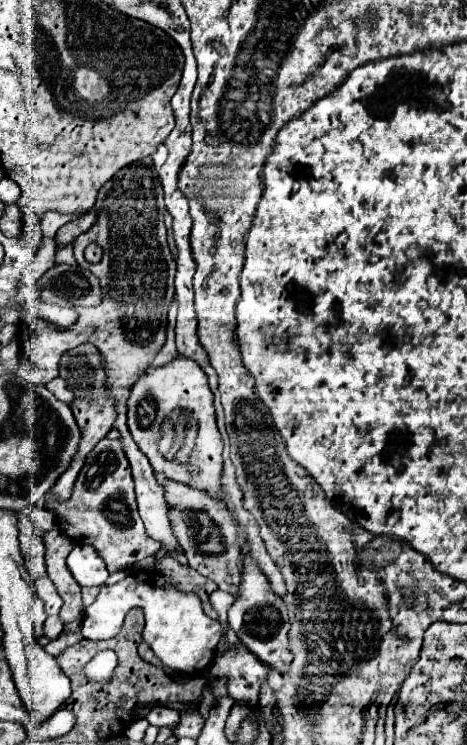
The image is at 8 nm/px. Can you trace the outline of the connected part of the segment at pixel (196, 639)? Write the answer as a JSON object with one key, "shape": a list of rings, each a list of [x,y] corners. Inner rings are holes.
{"shape":[[[141,570],[137,574],[129,574],[125,580],[113,586],[101,586],[97,600],[89,608],[85,608],[81,628],[83,638],[113,638],[121,630],[123,618],[131,608],[143,610],[145,642],[151,646],[163,666],[179,674],[197,674],[215,658],[215,650],[221,640],[221,624],[203,612],[197,594],[177,590],[171,578],[157,574],[157,570]]]}

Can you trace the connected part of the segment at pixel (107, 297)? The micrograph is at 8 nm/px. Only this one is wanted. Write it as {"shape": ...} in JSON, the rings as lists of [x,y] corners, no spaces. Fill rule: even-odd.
{"shape":[[[147,156],[121,168],[107,182],[107,186],[99,190],[93,210],[97,212],[97,222],[89,232],[81,234],[73,242],[73,254],[81,268],[87,268],[95,272],[95,276],[99,276],[103,288],[103,302],[97,308],[79,308],[81,316],[77,324],[69,326],[67,330],[45,326],[41,332],[37,332],[37,336],[33,336],[33,342],[25,346],[25,356],[33,364],[21,364],[21,368],[17,368],[15,374],[31,384],[45,386],[47,382],[59,376],[59,358],[67,350],[87,342],[97,346],[105,366],[105,388],[115,400],[115,428],[121,434],[121,444],[131,466],[139,516],[149,536],[153,536],[167,548],[179,548],[167,520],[163,488],[157,484],[149,460],[137,448],[127,430],[129,392],[133,384],[149,370],[155,354],[165,344],[167,310],[175,294],[175,258],[171,256],[167,244],[167,230],[163,222],[163,186],[155,174],[153,160]],[[91,242],[97,242],[103,248],[103,260],[99,264],[89,264],[83,258],[83,250]]]}

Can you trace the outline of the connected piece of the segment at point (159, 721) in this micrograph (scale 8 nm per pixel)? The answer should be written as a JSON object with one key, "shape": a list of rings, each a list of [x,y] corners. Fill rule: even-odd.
{"shape":[[[155,706],[149,716],[147,716],[149,724],[157,726],[157,728],[177,728],[179,724],[179,712],[171,710],[171,708],[163,708],[163,706]]]}

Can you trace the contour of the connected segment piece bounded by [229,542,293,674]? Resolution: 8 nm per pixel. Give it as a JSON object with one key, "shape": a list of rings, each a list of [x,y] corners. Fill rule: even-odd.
{"shape":[[[241,542],[241,584],[237,588],[237,596],[233,606],[229,608],[229,626],[237,632],[241,644],[253,652],[261,662],[269,668],[285,674],[293,660],[293,654],[287,650],[287,636],[289,636],[289,616],[283,600],[273,592],[267,576],[261,572],[257,562],[247,556],[247,548]]]}

